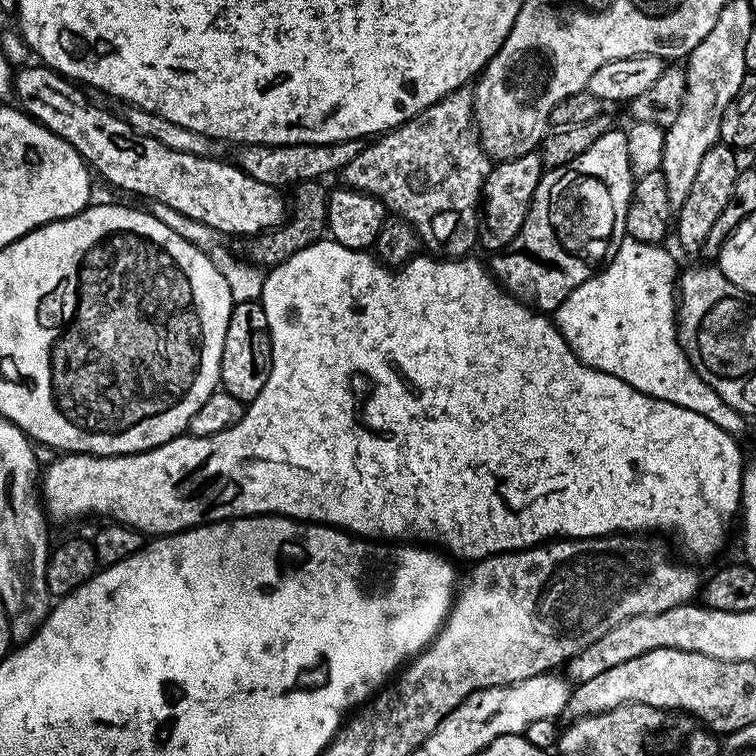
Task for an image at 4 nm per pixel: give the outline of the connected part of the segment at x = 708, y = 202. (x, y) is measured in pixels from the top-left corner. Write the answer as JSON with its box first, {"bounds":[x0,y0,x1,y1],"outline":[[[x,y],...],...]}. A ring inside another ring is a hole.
{"bounds":[674,142,742,253],"outline":[[[723,142],[706,150],[706,155],[698,166],[694,186],[690,186],[690,194],[686,194],[686,202],[682,202],[674,220],[674,240],[676,236],[682,251],[703,253],[704,243],[718,219],[718,214],[722,214],[722,210],[726,210],[730,202],[730,193],[734,191],[734,178],[738,178],[742,170],[742,164],[736,161],[736,156],[737,153]]]}

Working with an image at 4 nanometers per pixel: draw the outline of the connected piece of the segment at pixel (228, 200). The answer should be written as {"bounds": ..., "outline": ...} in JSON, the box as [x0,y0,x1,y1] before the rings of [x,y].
{"bounds":[14,66,290,238],"outline":[[[35,66],[36,68],[24,68],[15,73],[14,96],[20,99],[20,104],[25,108],[31,119],[37,120],[46,130],[58,134],[83,158],[91,171],[97,177],[124,192],[133,192],[136,196],[144,196],[145,201],[157,200],[165,203],[179,214],[192,218],[197,222],[205,223],[213,228],[217,234],[225,236],[244,236],[243,238],[255,238],[262,232],[271,232],[284,223],[290,208],[280,197],[280,188],[272,188],[263,182],[255,181],[249,174],[238,168],[235,163],[223,164],[212,156],[195,156],[194,154],[182,154],[182,150],[170,150],[170,146],[162,146],[162,142],[154,142],[154,138],[146,138],[138,134],[124,120],[123,115],[107,112],[99,108],[94,101],[88,100],[89,93],[83,87],[77,86],[67,76],[61,76],[53,68],[47,66]]]}

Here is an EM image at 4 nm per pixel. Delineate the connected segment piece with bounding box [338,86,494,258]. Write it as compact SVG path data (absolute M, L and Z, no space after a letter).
M468 86L454 90L391 132L365 143L361 153L355 155L338 173L339 179L344 179L341 180L343 187L369 192L382 201L393 217L410 222L410 226L414 226L420 235L421 245L440 258L467 257L471 253L468 251L478 244L478 209L482 204L484 178L494 167L476 134L472 91Z

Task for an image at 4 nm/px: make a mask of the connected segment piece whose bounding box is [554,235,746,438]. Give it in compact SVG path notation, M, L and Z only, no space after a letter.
M625 235L622 246L618 250L618 254L614 254L614 258L603 265L599 270L593 271L586 282L582 282L582 286L578 286L578 290L574 290L574 294L570 294L570 298L566 298L566 302L562 302L562 306L558 306L554 313L554 323L556 329L562 334L564 341L570 346L572 353L583 362L589 364L594 370L602 370L606 374L614 374L614 378L622 378L622 382L626 382L630 386L634 386L634 390L638 390L642 394L650 394L654 398L662 398L666 402L674 402L674 406L682 406L686 410L694 410L694 414L702 414L702 418L710 418L710 422L714 422L714 426L722 426L722 430L726 430L726 434L740 438L743 437L745 417L741 413L736 412L730 406L726 406L726 402L722 402L722 398L718 398L718 394L714 394L714 390L710 390L710 386L706 386L706 382L702 382L702 378L694 369L692 364L686 358L686 354L680 345L680 339L676 336L676 313L678 311L678 267L676 268L676 260L667 252L667 247L657 246L655 244L647 244L646 242L638 242L634 238Z

